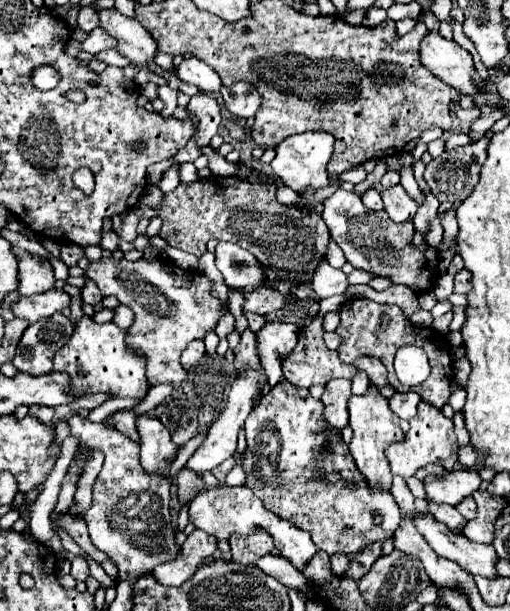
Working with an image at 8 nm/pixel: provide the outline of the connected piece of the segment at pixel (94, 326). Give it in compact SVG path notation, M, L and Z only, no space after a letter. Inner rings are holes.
M84 315L78 319L74 335L70 341L54 355L54 371L66 371L70 375L72 387L78 393L78 397L90 395L90 393L110 393L112 397L134 397L142 401L148 393L144 367L146 357L142 353L134 353L130 345L124 341L126 331L122 331L114 323L94 323L92 317ZM94 383L94 385L84 385Z

